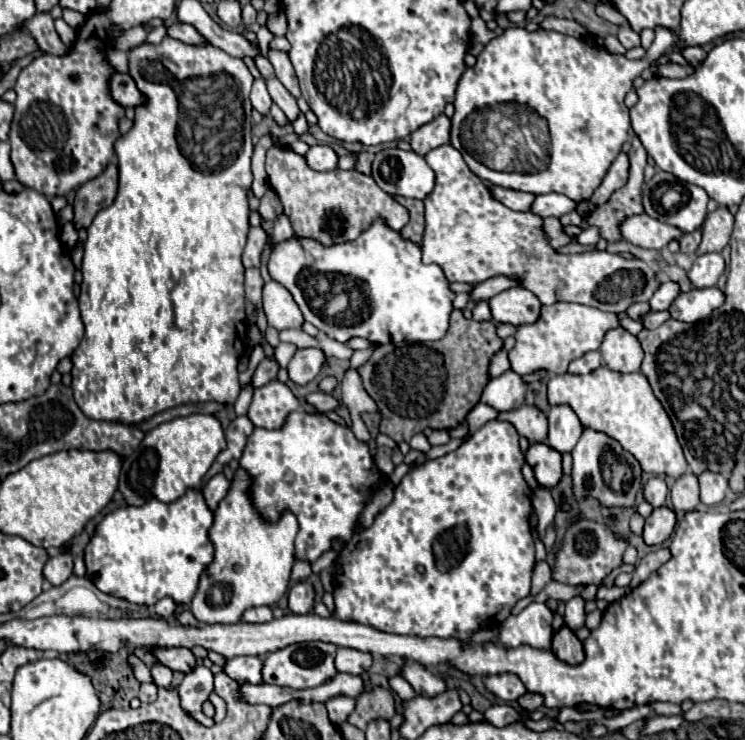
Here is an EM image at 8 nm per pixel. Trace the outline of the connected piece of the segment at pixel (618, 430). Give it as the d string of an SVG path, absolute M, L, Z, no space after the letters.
M599 367L587 375L555 375L549 379L549 405L569 405L579 417L581 425L593 431L601 431L621 443L629 451L645 473L681 477L687 473L687 461L679 447L677 435L671 427L671 419L663 405L655 399L647 377L643 373L617 373L607 367Z

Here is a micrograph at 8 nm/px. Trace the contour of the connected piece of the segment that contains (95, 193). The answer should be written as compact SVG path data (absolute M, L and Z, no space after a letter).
M109 163L105 167L105 171L83 183L77 193L75 193L75 203L73 203L73 209L75 209L75 217L73 217L73 225L75 229L87 229L93 221L93 217L109 207L113 203L117 195L117 165L115 163Z

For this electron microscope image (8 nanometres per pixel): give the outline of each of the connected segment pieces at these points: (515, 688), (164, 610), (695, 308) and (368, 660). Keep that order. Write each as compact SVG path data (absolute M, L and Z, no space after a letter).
M502 673L485 677L485 687L493 695L497 695L503 701L517 701L521 695L527 693L521 679L512 673Z
M161 599L157 605L155 605L155 613L159 615L159 617L163 617L163 619L169 619L169 617L173 617L175 615L175 603L173 603L173 599Z
M709 287L707 291L687 291L677 295L677 299L669 307L671 319L683 321L683 323L697 323L699 319L705 319L711 315L713 309L723 305L723 293L717 287Z
M345 647L337 649L335 667L341 673L361 675L371 667L371 663L373 663L373 657L369 653L363 653L363 651L357 651L357 649L345 649Z

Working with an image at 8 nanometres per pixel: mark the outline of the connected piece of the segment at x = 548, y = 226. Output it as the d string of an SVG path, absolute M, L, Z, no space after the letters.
M547 217L547 219L543 221L543 231L545 231L545 237L547 237L547 241L549 241L549 245L551 245L553 249L559 249L559 247L567 245L569 241L575 241L573 237L569 237L569 235L565 235L565 233L561 231L561 223L559 223L559 219L555 219L555 217Z

